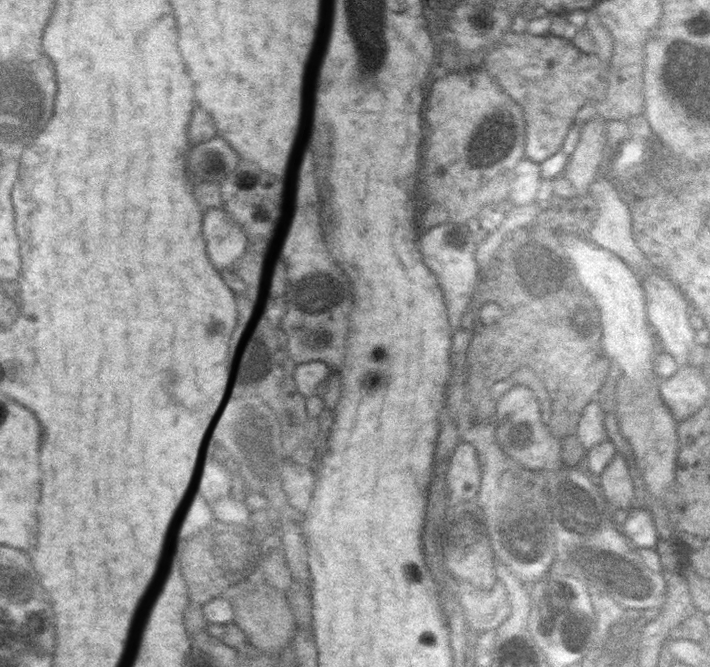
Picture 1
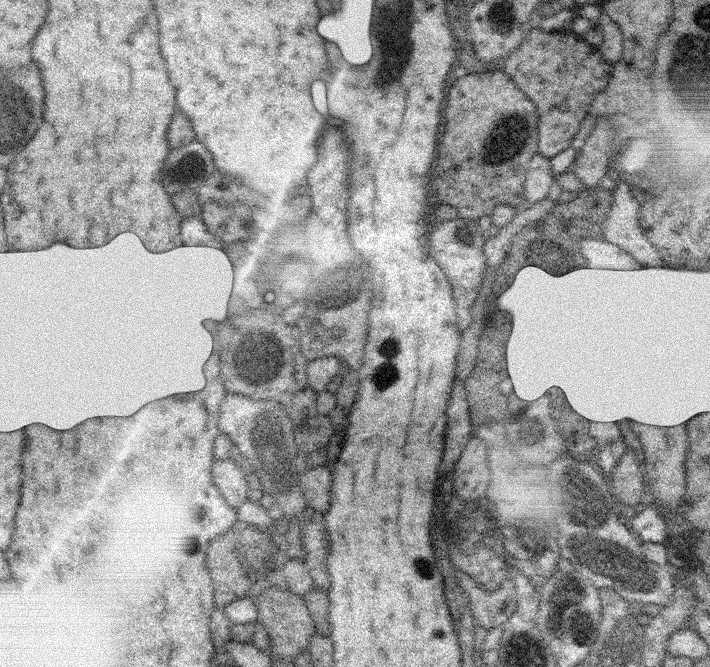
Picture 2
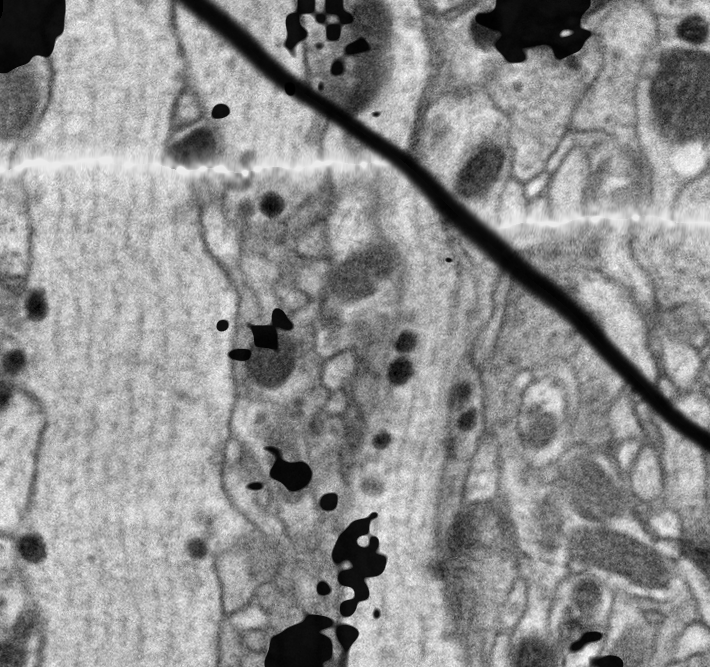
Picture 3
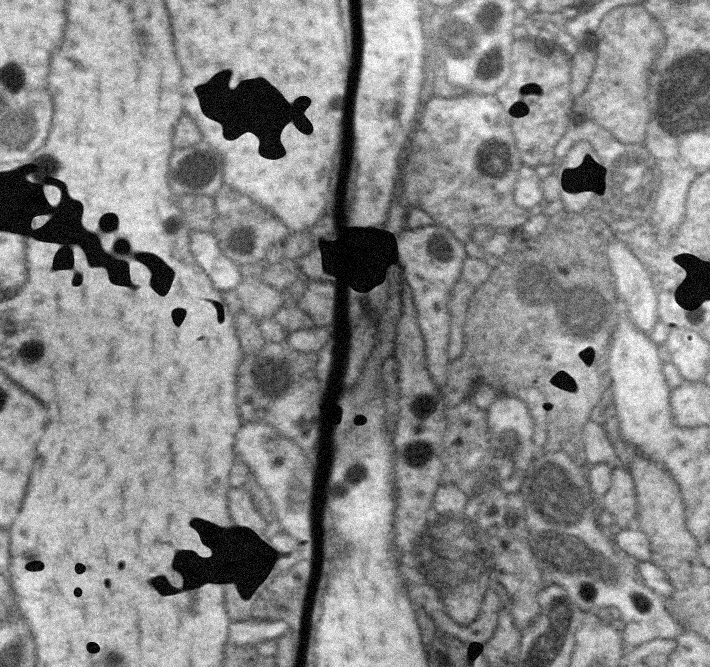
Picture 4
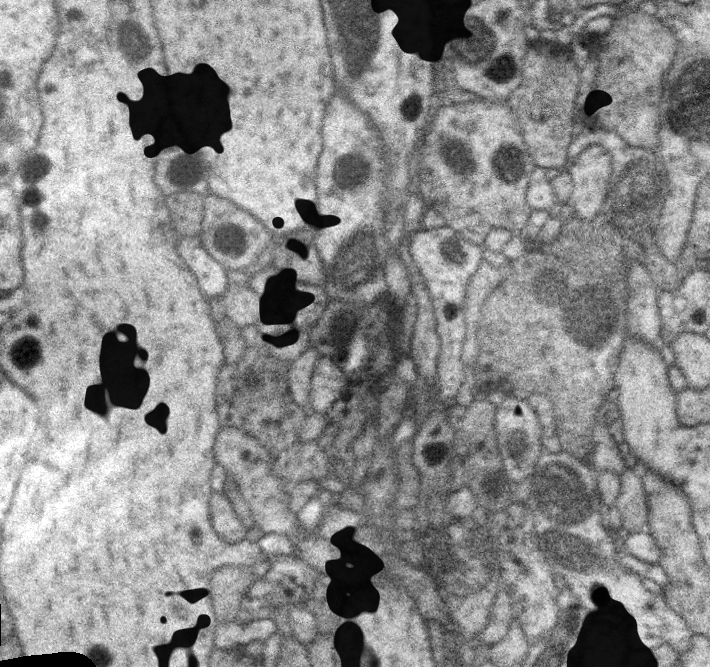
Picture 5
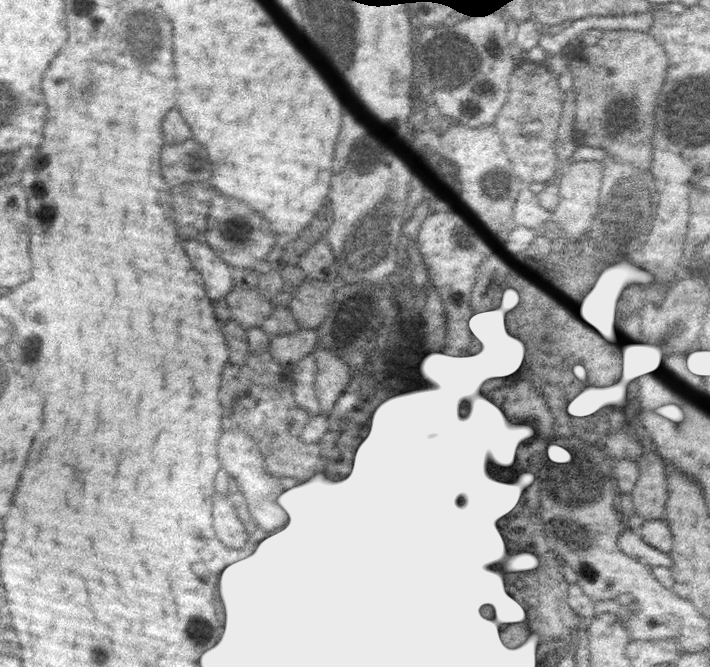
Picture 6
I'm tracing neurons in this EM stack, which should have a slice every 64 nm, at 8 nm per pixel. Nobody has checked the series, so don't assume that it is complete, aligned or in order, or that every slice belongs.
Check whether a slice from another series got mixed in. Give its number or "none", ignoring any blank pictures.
none

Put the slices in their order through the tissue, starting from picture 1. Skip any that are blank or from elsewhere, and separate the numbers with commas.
1, 2, 3, 4, 5, 6

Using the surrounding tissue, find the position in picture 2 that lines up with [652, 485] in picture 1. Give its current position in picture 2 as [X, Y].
[661, 480]

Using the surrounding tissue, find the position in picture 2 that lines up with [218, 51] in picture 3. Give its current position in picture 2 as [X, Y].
[204, 80]

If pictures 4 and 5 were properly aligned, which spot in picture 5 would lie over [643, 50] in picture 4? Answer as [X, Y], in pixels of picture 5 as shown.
[654, 51]

